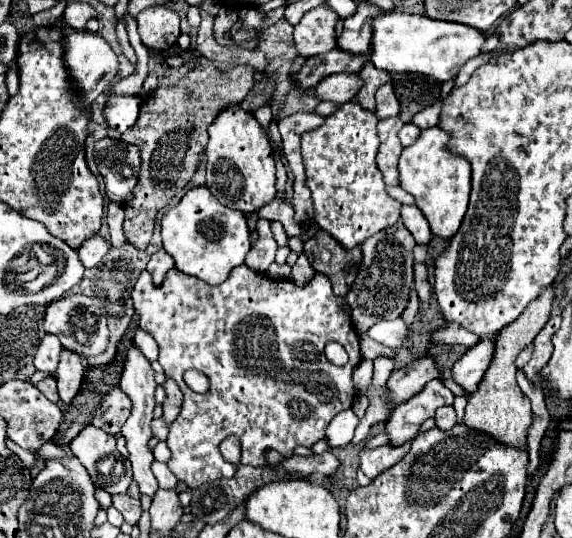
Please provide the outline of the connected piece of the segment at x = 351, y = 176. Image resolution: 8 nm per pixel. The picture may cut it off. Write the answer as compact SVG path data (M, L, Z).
M353 101L353 103L341 105L333 115L325 117L325 123L321 127L301 135L305 185L311 189L311 199L313 199L313 209L315 209L313 219L319 225L319 229L327 231L347 251L361 245L367 237L375 235L377 231L393 227L397 223L399 211L401 211L401 203L397 203L395 199L391 199L385 193L385 183L375 165L375 155L377 155L377 147L379 147L375 125L377 125L375 113L361 109L361 105L357 101Z

